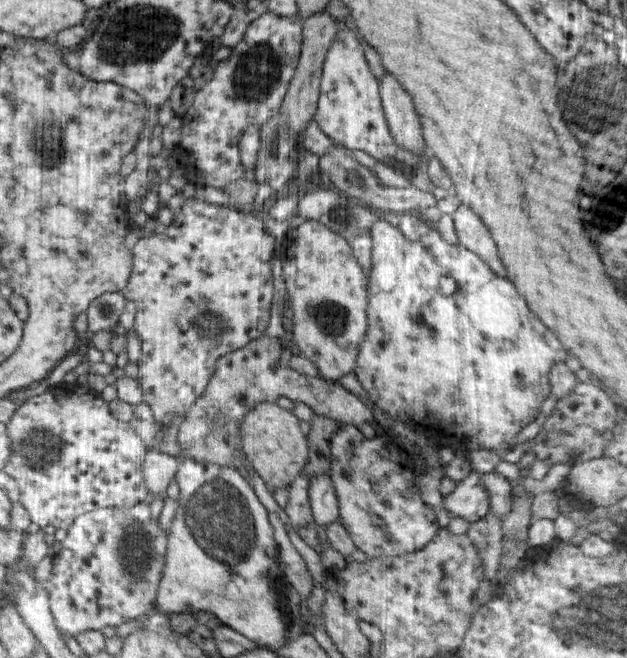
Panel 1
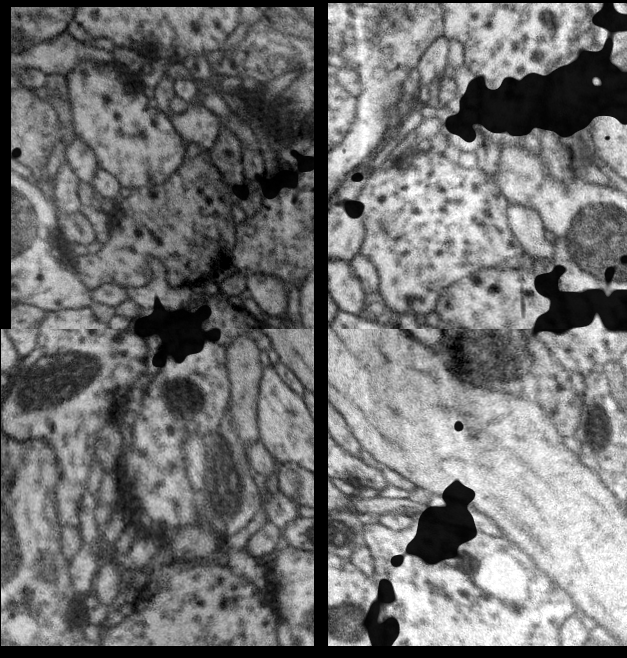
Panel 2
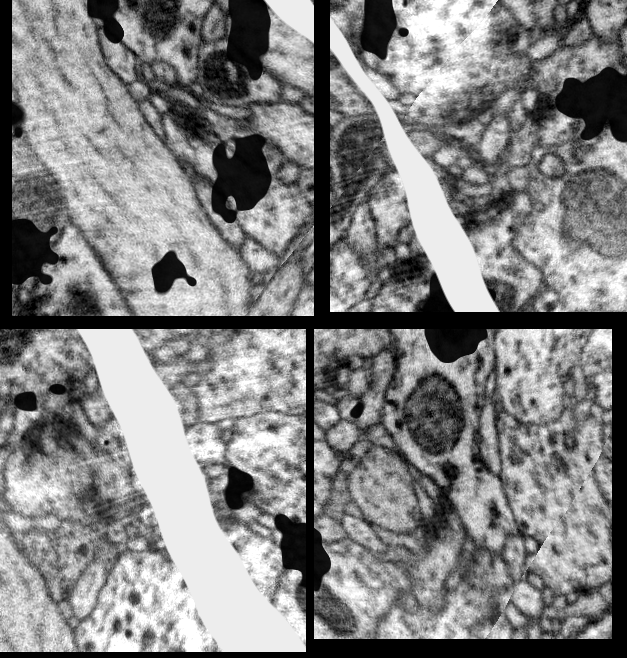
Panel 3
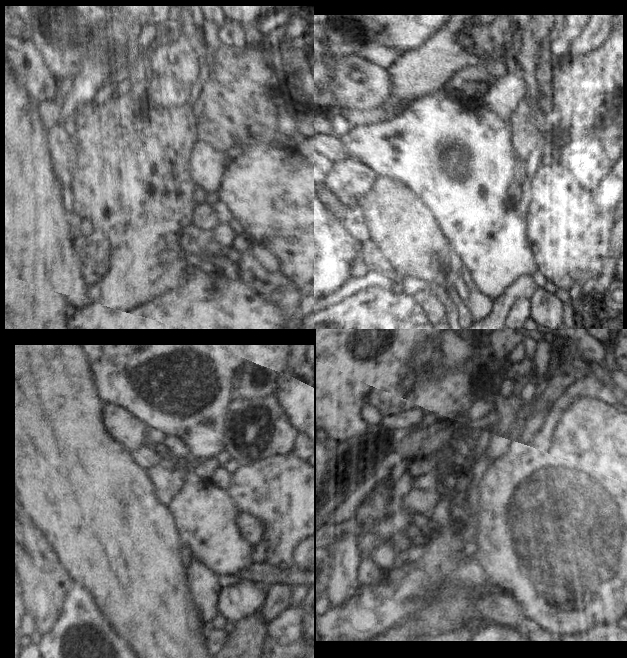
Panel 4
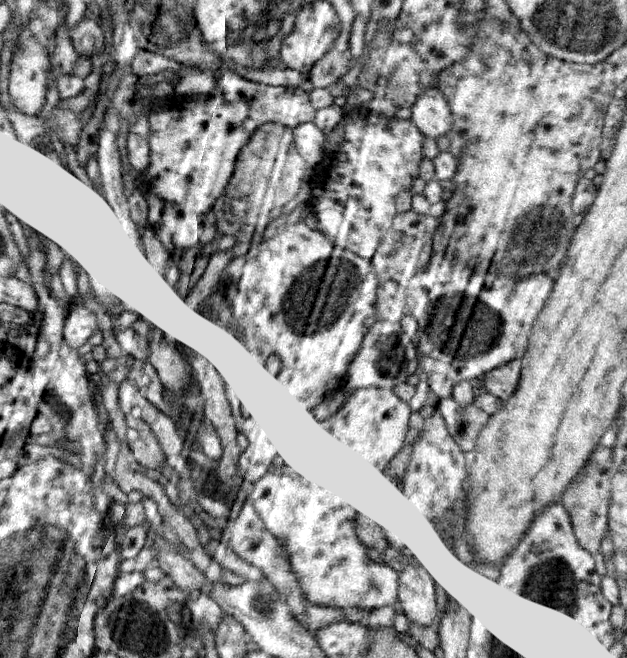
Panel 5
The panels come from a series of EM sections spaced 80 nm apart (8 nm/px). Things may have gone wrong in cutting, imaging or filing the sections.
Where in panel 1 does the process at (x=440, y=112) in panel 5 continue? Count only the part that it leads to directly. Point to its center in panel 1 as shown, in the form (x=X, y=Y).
(x=468, y=500)

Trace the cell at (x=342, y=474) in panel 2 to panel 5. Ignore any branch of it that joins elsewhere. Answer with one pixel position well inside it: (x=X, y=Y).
(x=438, y=470)

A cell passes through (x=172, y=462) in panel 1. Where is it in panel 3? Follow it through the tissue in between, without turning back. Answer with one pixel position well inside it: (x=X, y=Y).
(x=488, y=448)

